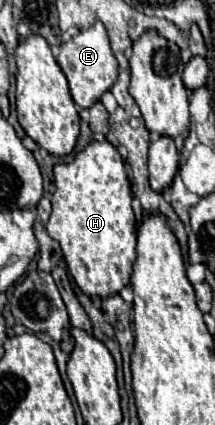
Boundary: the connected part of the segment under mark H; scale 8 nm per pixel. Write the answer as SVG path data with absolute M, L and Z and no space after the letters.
M91 141L71 163L55 165L53 173L55 193L47 233L61 245L67 269L87 297L117 295L129 285L137 259L135 215L125 161L111 143Z

